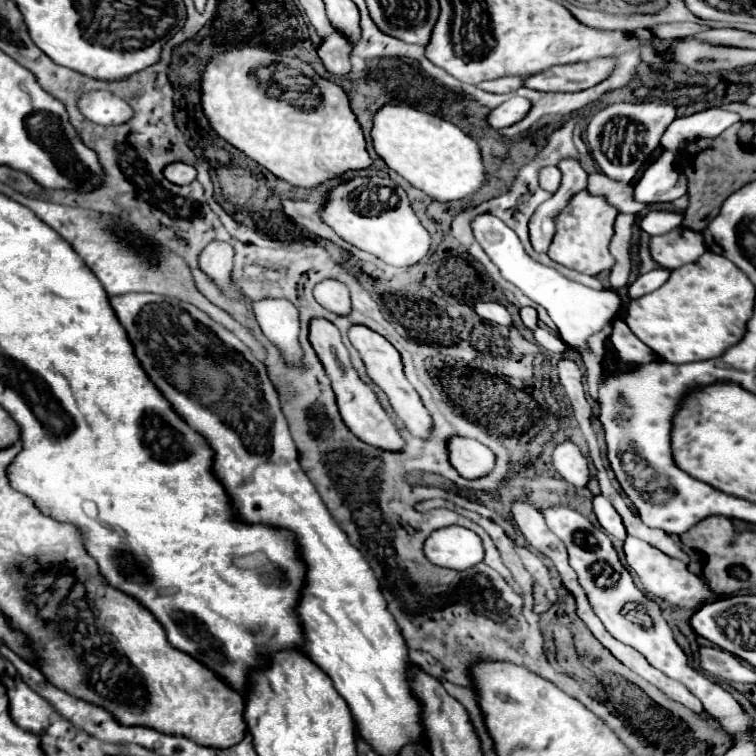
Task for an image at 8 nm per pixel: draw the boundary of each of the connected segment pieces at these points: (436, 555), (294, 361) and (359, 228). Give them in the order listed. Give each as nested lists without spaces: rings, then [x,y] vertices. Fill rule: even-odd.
[[[461,525],[435,529],[425,541],[431,563],[447,569],[469,569],[483,561],[483,545],[477,533]]]
[[[263,299],[253,303],[253,311],[263,333],[279,347],[283,357],[291,365],[299,365],[299,309],[289,299]]]
[[[357,175],[351,181],[331,187],[319,207],[319,217],[343,241],[379,257],[393,267],[409,267],[419,263],[431,245],[431,237],[413,213],[407,193],[391,179]]]

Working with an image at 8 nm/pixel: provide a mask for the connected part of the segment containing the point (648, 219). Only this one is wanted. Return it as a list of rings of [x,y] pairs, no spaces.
[[[649,211],[641,219],[641,229],[649,235],[663,235],[675,227],[679,227],[683,221],[683,213],[677,211]]]

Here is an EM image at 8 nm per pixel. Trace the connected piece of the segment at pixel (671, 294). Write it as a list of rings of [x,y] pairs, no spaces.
[[[705,251],[701,259],[697,259],[695,263],[671,271],[671,277],[659,289],[639,299],[631,299],[625,311],[625,323],[663,361],[669,363],[707,361],[713,357],[721,357],[723,351],[727,351],[729,347],[737,345],[743,339],[747,331],[747,321],[753,315],[753,299],[755,299],[755,287],[749,281],[749,277],[723,255]]]

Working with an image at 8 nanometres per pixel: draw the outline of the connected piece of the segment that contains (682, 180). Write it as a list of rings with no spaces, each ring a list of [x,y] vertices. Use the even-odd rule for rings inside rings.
[[[663,151],[635,185],[635,199],[641,203],[671,203],[687,193],[687,177],[675,165],[675,153]]]

